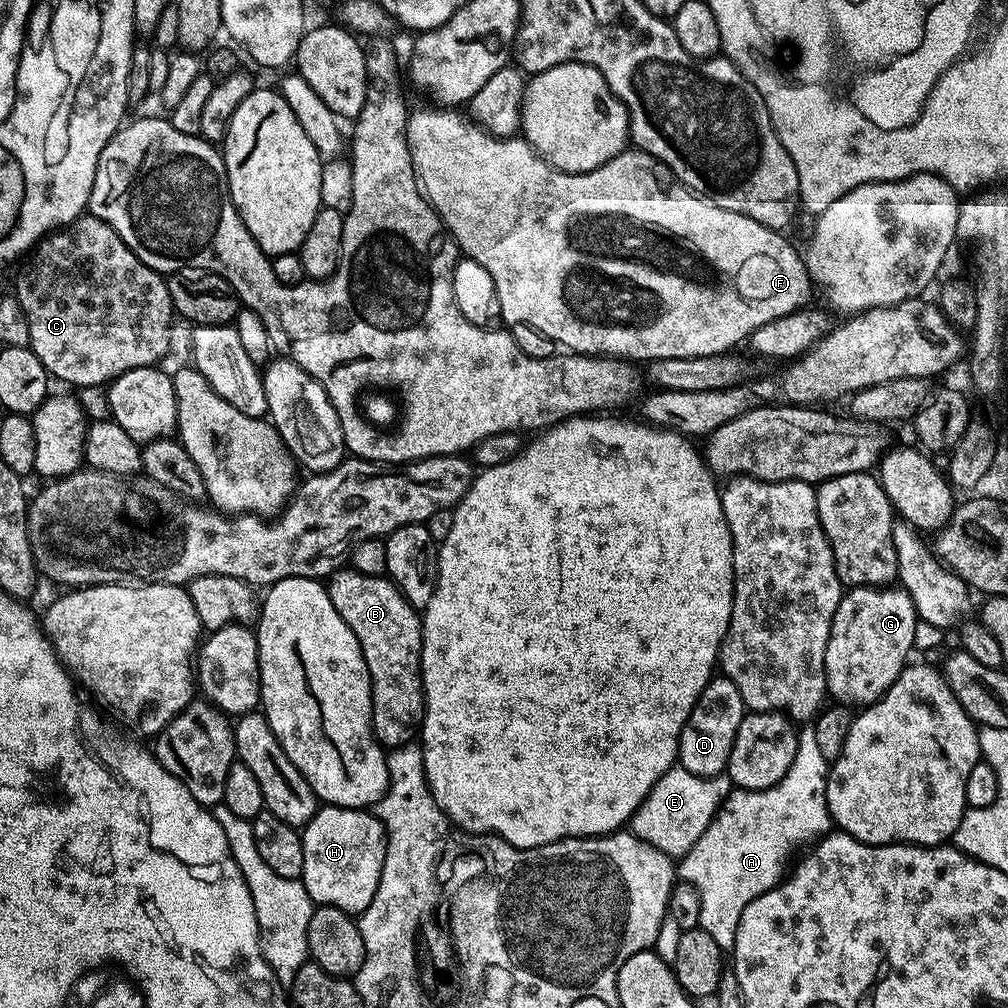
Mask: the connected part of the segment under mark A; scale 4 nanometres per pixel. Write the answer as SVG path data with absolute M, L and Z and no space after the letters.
M801 727L796 757L784 777L766 790L732 790L692 849L679 857L679 879L693 884L700 895L700 928L718 942L720 949L730 950L736 945L742 910L785 879L788 859L796 848L819 841L833 827L826 802L829 767L818 750L812 727Z

